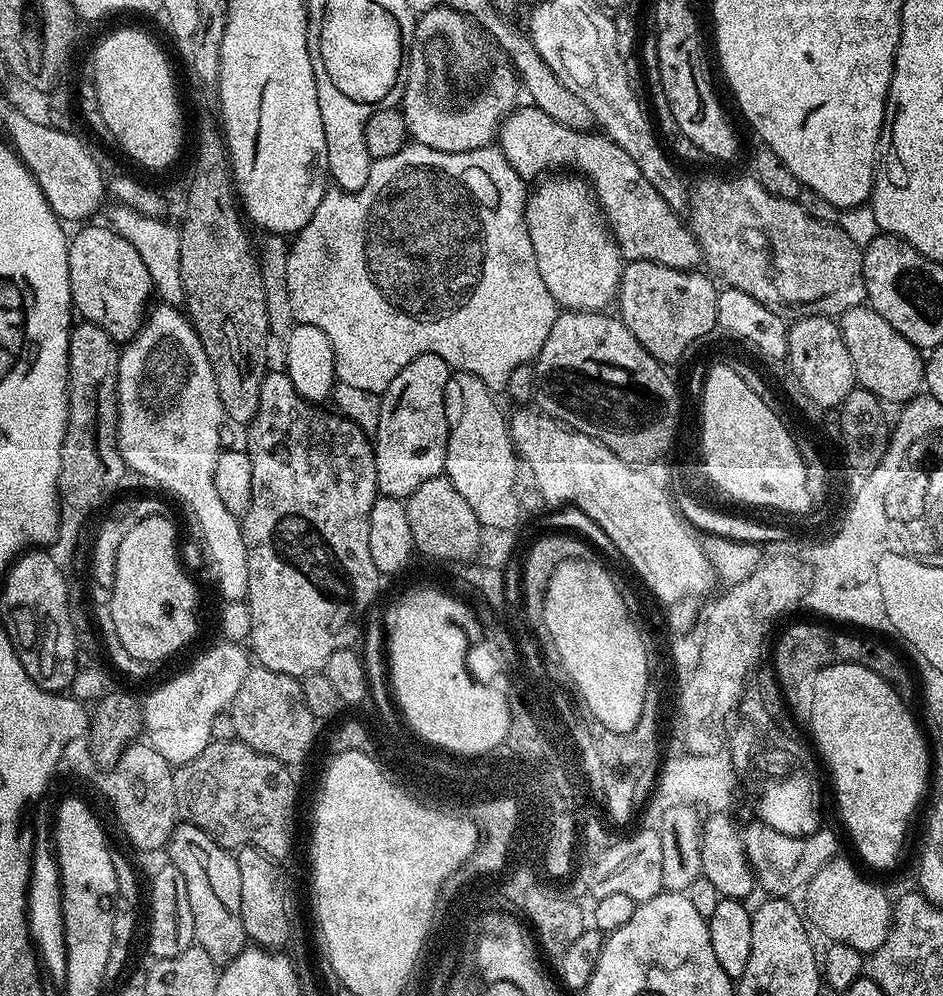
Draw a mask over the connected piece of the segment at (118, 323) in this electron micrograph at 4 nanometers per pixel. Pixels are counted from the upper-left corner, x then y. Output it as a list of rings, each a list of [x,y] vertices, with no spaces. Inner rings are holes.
[[[89,223],[68,241],[68,266],[70,268],[70,294],[72,307],[85,321],[102,326],[106,334],[117,342],[133,340],[144,324],[149,311],[148,299],[154,296],[154,287],[146,263],[124,237],[103,223]]]

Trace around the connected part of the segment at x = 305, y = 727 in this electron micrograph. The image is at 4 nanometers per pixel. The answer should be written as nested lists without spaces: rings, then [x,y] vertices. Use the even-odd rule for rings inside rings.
[[[255,666],[246,674],[246,682],[230,705],[230,715],[237,740],[289,766],[302,763],[316,740],[318,721],[302,698],[300,680],[269,668]]]

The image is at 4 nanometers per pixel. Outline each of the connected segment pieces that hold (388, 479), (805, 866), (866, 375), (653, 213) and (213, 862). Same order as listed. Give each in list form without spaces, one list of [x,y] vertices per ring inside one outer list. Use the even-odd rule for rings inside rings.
[[[422,354],[418,358],[414,358],[414,362],[410,362],[410,366],[405,366],[398,374],[398,378],[394,378],[394,382],[390,382],[390,386],[380,396],[381,417],[378,420],[378,430],[374,437],[374,447],[376,450],[376,487],[379,495],[393,496],[399,500],[407,501],[410,494],[414,494],[414,490],[418,490],[418,486],[422,486],[422,482],[426,482],[430,478],[441,475],[445,471],[444,463],[446,462],[447,442],[450,431],[450,425],[447,420],[446,406],[444,405],[444,395],[450,381],[450,369],[448,364],[442,358],[438,358],[438,354]]]
[[[757,826],[758,828],[744,828],[742,835],[744,838],[744,849],[748,854],[748,865],[752,868],[752,875],[756,877],[756,883],[762,889],[765,888],[767,895],[772,898],[788,898],[793,894],[791,892],[799,893],[812,879],[814,874],[818,874],[818,870],[822,870],[822,866],[826,866],[831,860],[837,859],[838,852],[836,852],[836,836],[828,829],[828,826],[821,827],[820,831],[810,834],[808,837],[790,837],[789,834],[782,834],[778,830],[767,828],[765,826]]]
[[[861,306],[846,310],[838,317],[842,342],[850,350],[850,362],[859,387],[876,395],[889,405],[903,406],[915,396],[921,395],[924,388],[924,361],[921,349],[916,348],[882,314],[873,308]]]
[[[534,106],[527,107],[513,108],[504,117],[498,133],[500,153],[525,182],[535,181],[553,170],[575,170],[592,185],[604,213],[604,222],[625,261],[649,260],[683,272],[695,269],[701,263],[700,247],[692,236],[692,229],[668,205],[662,194],[646,182],[634,158],[630,158],[622,146],[603,134],[570,130],[554,122],[550,114]]]
[[[187,822],[177,823],[166,847],[167,859],[186,878],[190,910],[194,914],[195,947],[206,950],[212,961],[223,966],[243,952],[249,943],[242,926],[242,882],[238,879],[238,862],[229,849],[223,848],[210,834]]]

